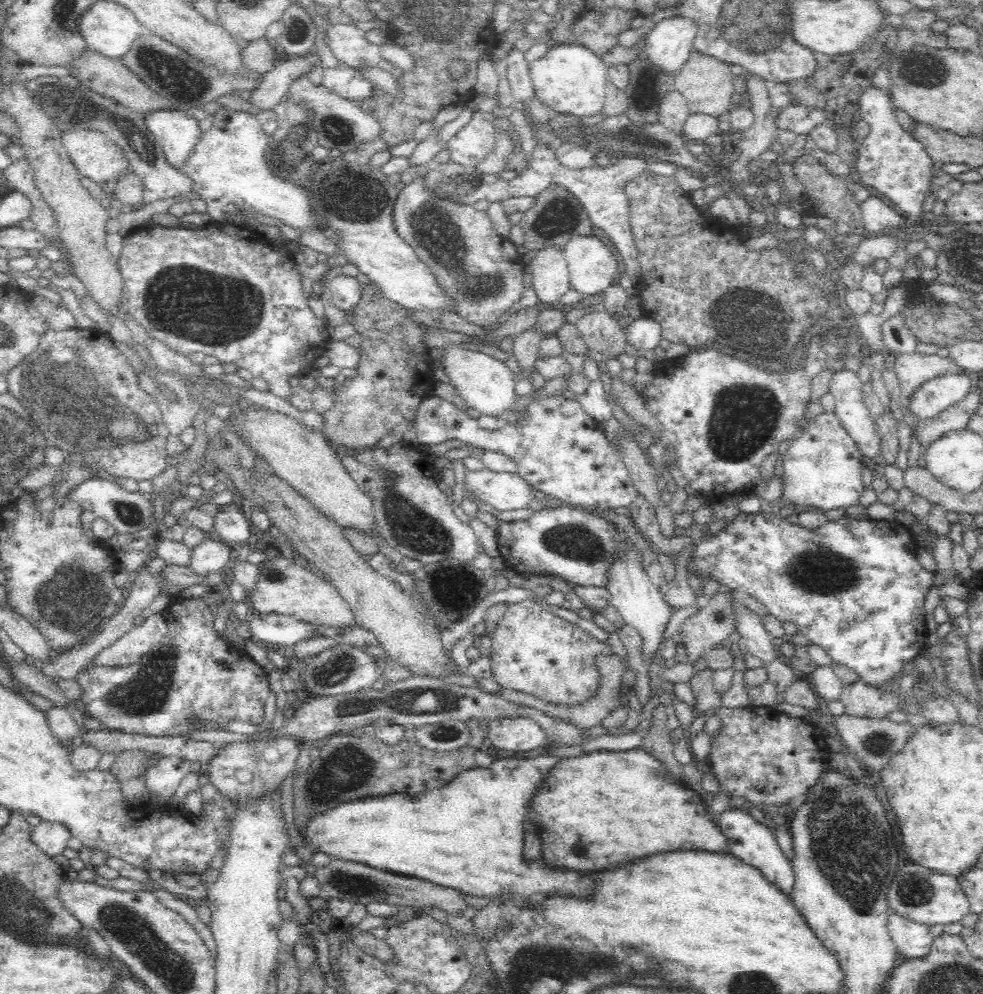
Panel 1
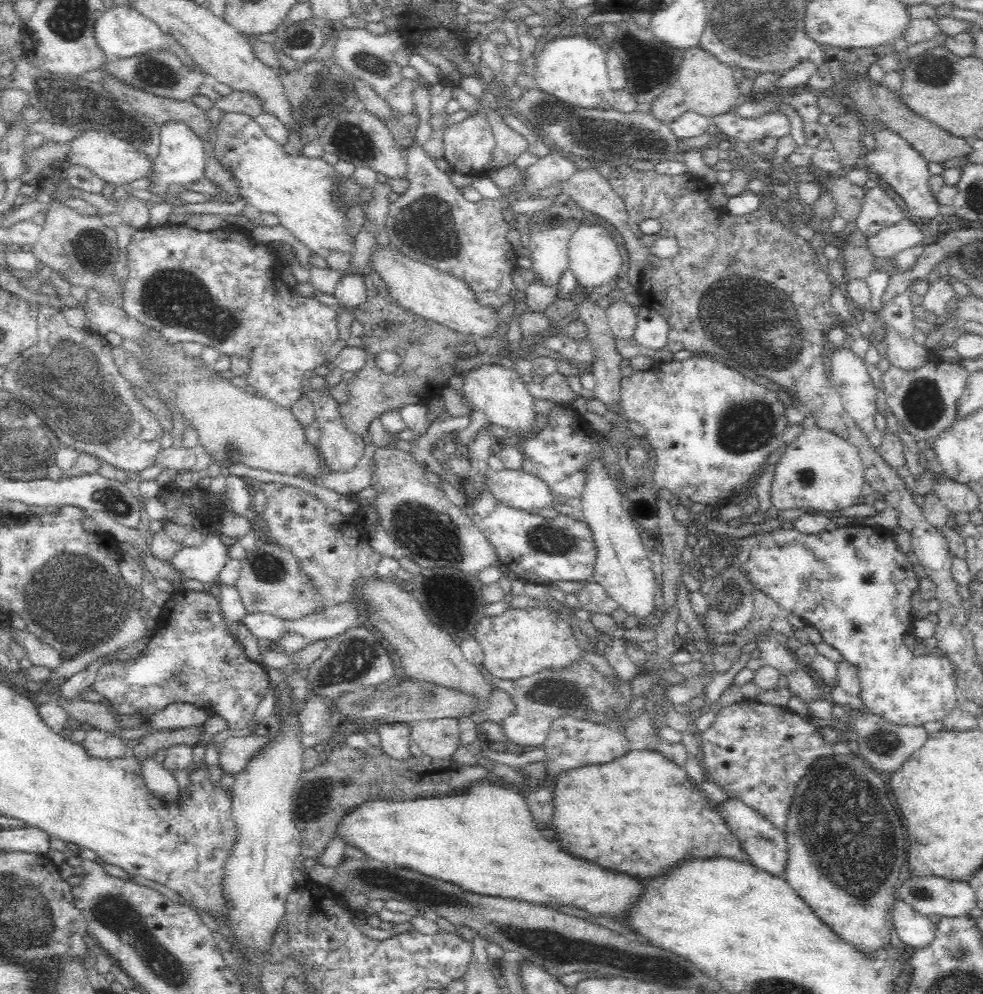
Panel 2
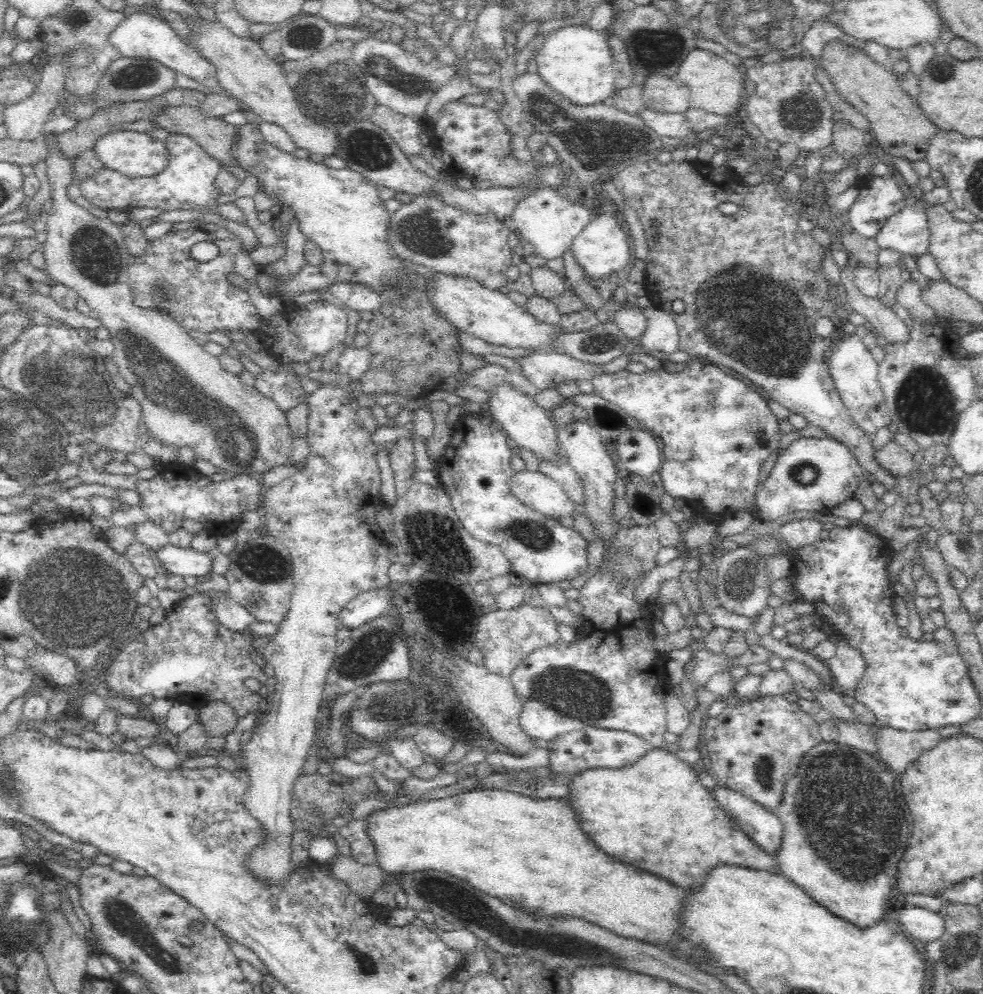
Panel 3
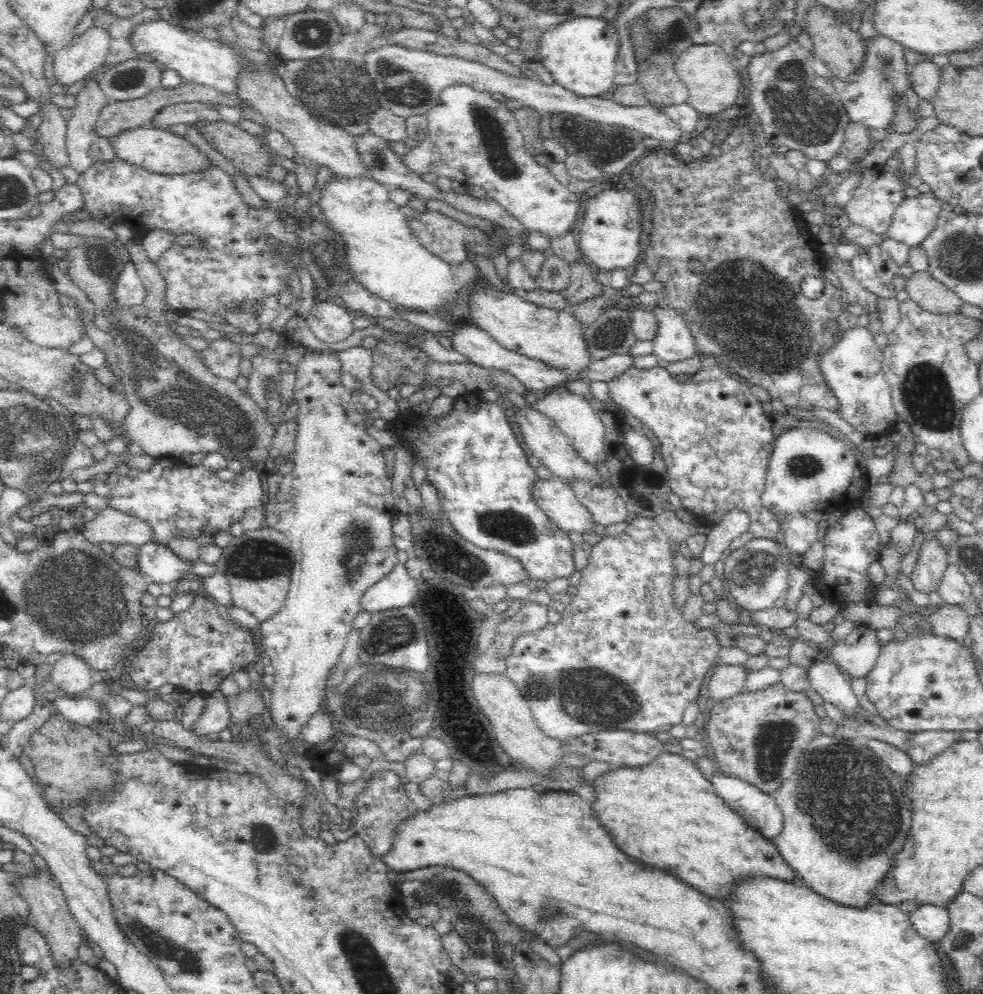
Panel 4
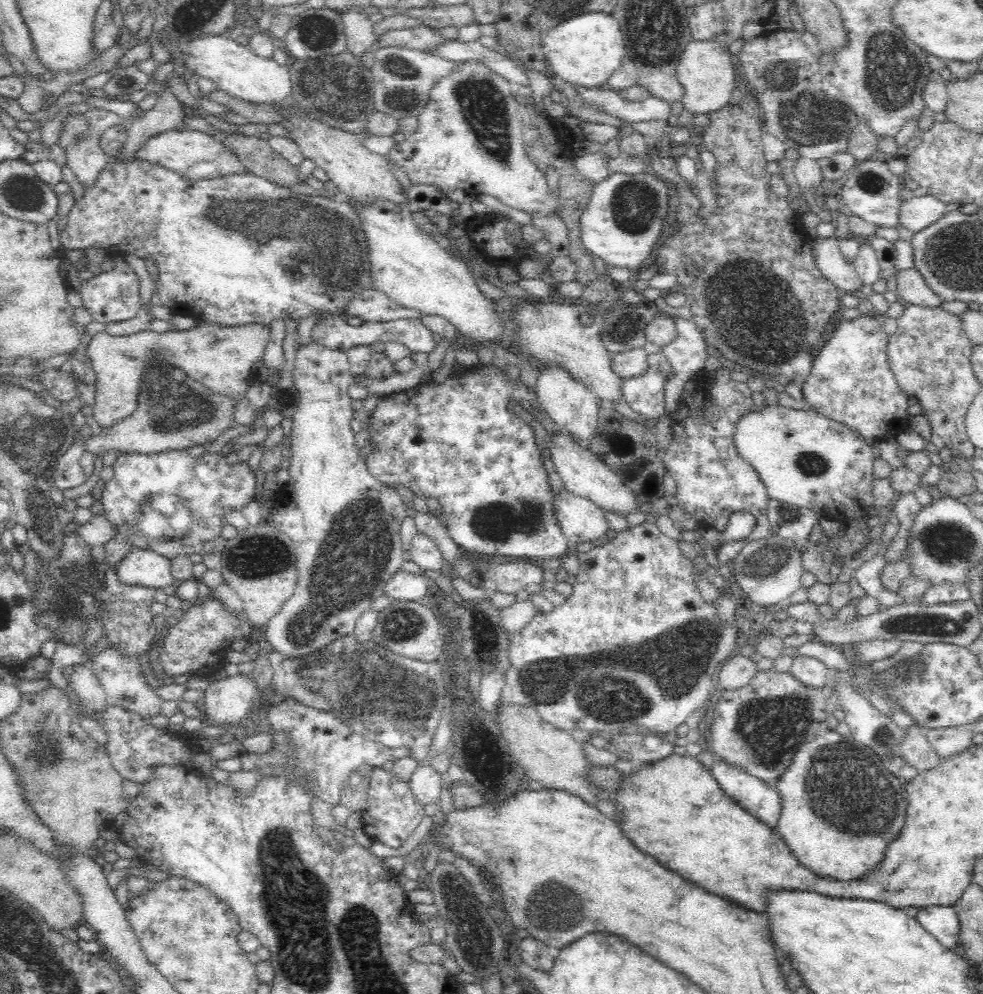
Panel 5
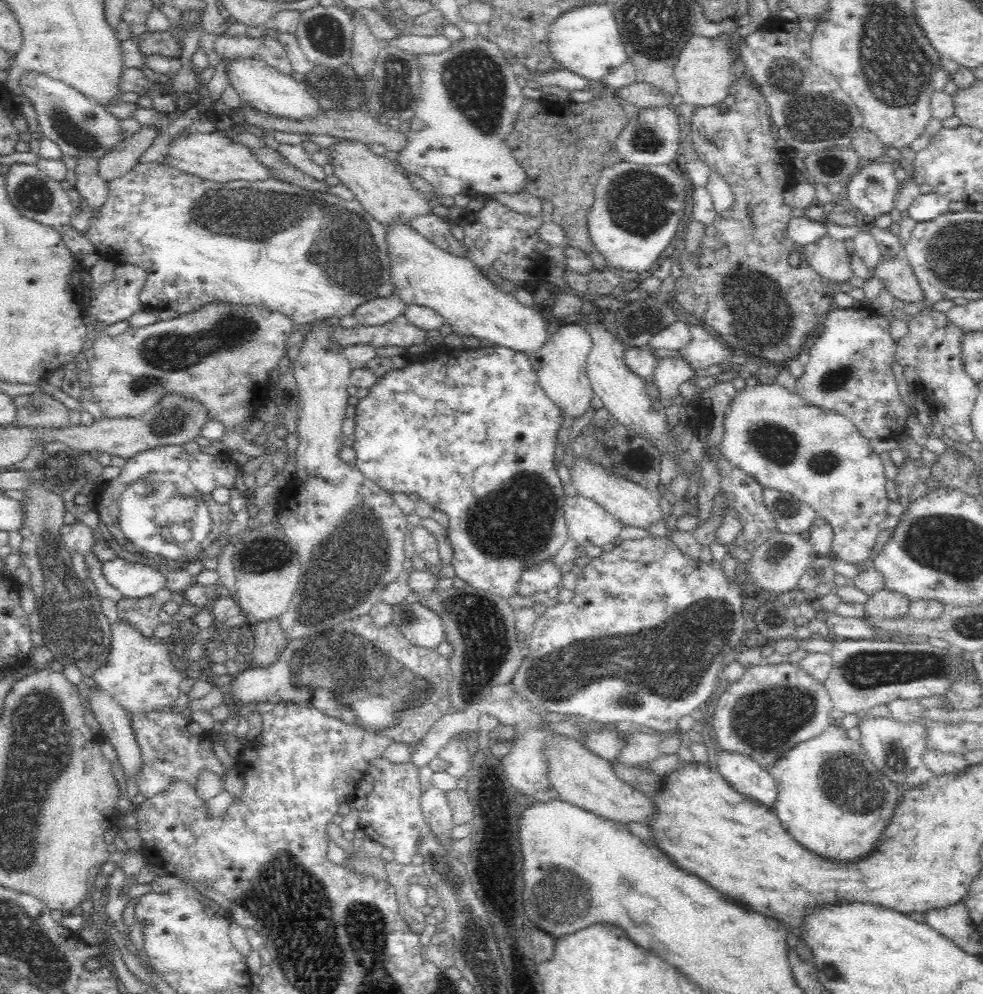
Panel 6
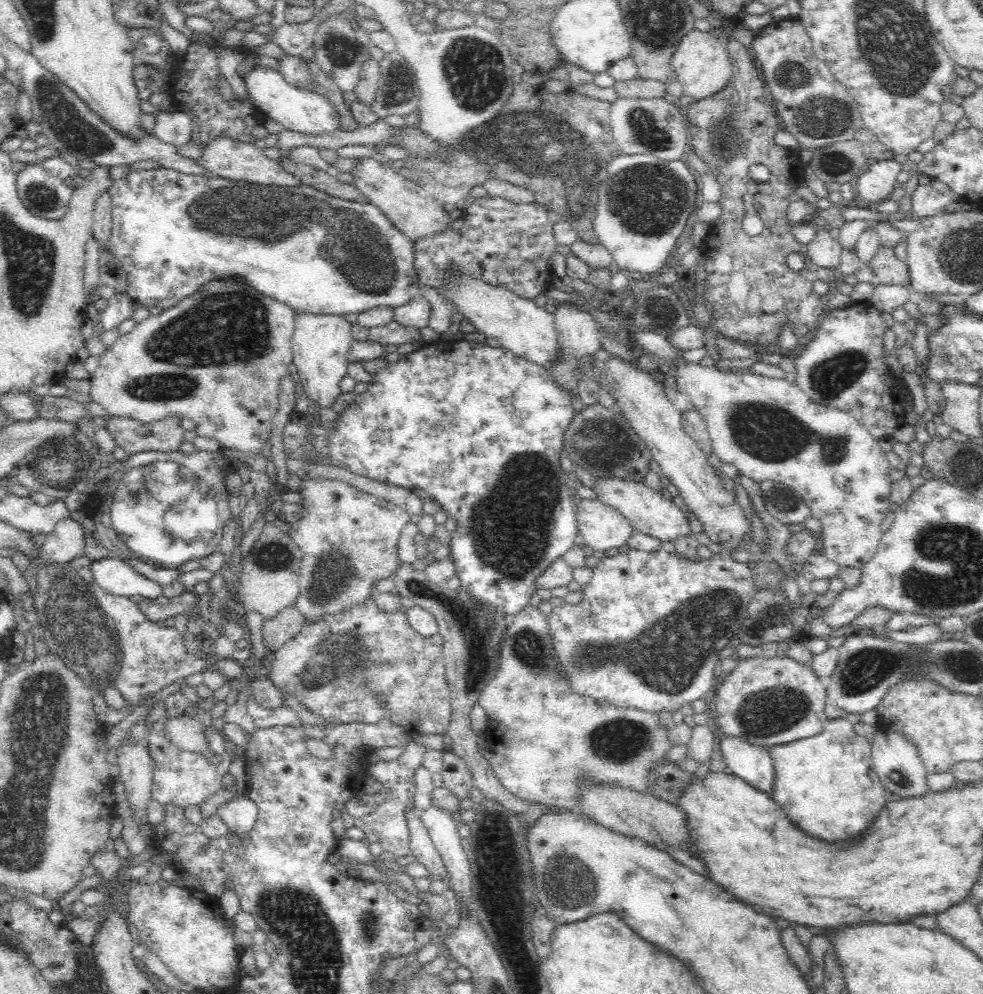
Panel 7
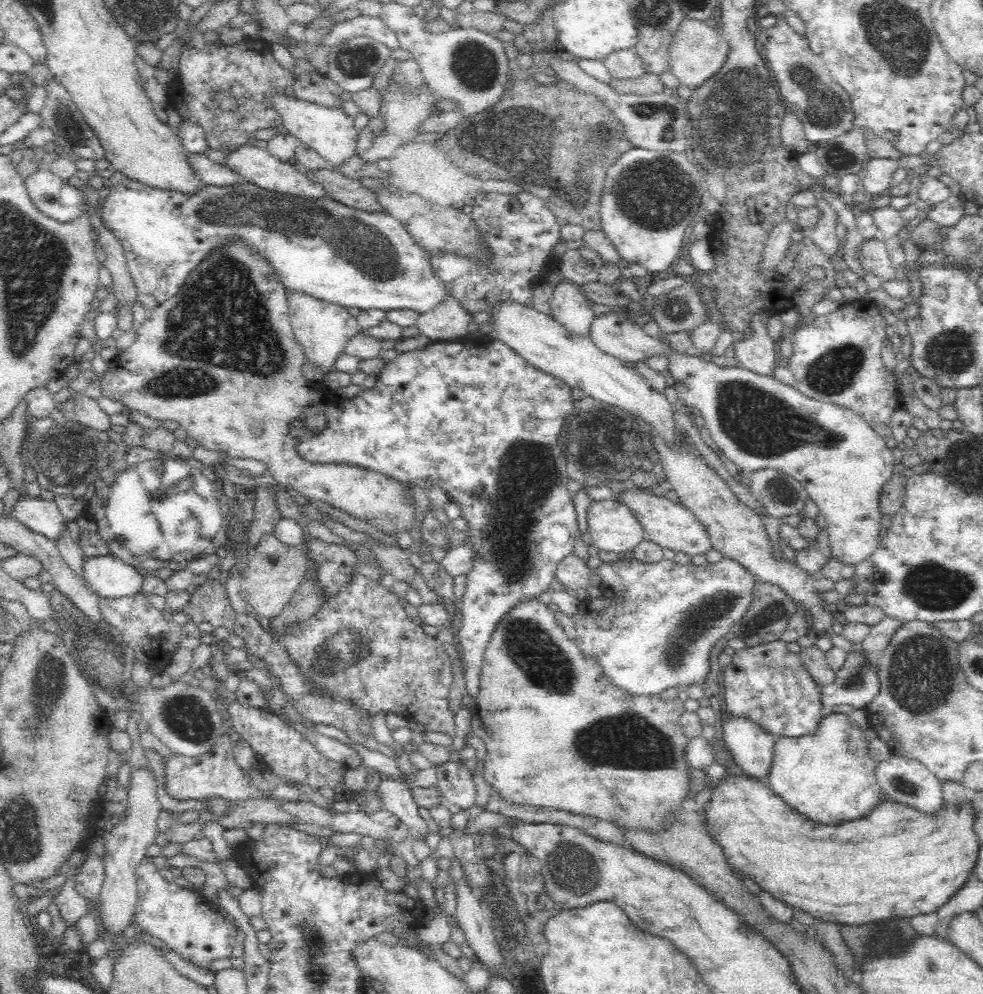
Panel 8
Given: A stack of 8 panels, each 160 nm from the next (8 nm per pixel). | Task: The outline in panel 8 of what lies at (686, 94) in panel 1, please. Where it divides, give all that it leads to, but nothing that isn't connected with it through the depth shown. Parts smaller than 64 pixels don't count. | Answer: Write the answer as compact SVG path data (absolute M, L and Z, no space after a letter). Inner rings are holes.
M685 18L679 26L669 48L671 73L688 90L696 90L712 79L723 68L728 58L730 45L724 40L718 28L698 19Z

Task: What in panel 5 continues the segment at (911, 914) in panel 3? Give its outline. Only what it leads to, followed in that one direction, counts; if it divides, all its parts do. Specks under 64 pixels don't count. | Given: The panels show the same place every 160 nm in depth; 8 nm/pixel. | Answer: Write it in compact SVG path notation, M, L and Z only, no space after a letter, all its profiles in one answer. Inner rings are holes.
M953 905L923 906L915 919L931 934L944 948L957 948L959 935L959 920Z

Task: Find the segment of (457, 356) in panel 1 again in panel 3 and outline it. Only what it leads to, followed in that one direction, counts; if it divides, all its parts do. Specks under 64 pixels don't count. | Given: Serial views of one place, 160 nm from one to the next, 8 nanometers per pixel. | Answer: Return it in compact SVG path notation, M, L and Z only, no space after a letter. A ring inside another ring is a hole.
M508 381L497 382L486 390L486 394L488 394L490 413L493 414L495 424L505 436L514 440L518 447L532 450L538 460L553 457L553 452L558 446L557 424L548 418L546 410L538 406L532 396L528 397L526 393L522 393L516 385Z

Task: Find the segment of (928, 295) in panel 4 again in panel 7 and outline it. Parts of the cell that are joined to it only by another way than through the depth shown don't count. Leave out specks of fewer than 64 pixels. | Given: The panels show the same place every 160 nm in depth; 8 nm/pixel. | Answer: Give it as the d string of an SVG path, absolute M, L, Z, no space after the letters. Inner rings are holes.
M880 245L872 260L865 261L876 274L876 285L888 284L904 289L911 289L911 277L907 262L898 260L893 248Z

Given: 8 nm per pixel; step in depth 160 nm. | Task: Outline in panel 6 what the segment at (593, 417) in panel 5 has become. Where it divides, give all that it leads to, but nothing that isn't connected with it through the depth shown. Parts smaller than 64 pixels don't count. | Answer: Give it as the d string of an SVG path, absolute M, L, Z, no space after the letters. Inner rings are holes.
M564 324L546 341L542 348L534 352L525 352L532 368L536 373L538 382L546 396L562 412L565 418L580 420L588 410L592 408L592 400L595 392L591 382L585 373L585 359L592 348L590 337L580 327Z

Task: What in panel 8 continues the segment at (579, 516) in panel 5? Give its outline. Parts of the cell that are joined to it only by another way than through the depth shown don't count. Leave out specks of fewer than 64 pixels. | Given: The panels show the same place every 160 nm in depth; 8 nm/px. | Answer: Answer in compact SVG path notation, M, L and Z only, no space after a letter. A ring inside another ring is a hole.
M615 498L592 501L586 510L587 531L599 551L624 555L643 539L643 529Z

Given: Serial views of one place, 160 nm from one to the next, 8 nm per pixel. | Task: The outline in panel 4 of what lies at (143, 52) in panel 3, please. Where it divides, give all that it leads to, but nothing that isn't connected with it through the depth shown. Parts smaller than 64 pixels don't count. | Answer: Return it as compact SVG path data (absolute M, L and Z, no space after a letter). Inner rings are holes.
M166 15L133 26L127 34L127 41L136 54L154 58L165 69L176 70L185 83L210 86L220 93L230 95L236 92L236 75L239 68L231 46L207 39L196 30L177 27Z

